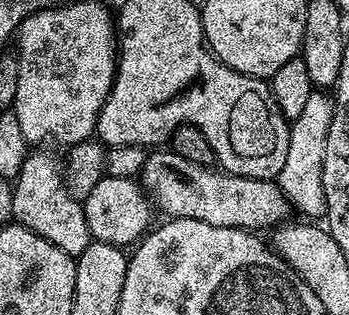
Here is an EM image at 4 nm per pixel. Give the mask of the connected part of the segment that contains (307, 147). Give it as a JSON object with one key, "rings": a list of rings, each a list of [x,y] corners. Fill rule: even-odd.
{"rings":[[[315,90],[307,98],[303,114],[292,120],[289,126],[287,158],[283,170],[279,170],[277,184],[289,199],[290,205],[302,212],[302,217],[318,218],[325,215],[325,195],[323,194],[323,150],[327,150],[327,130],[331,130],[333,117],[332,99],[322,91]]]}

